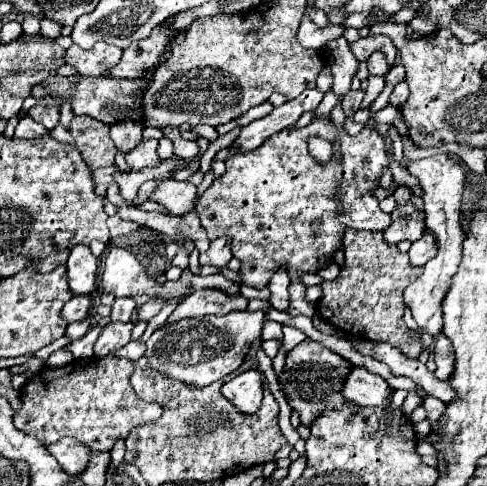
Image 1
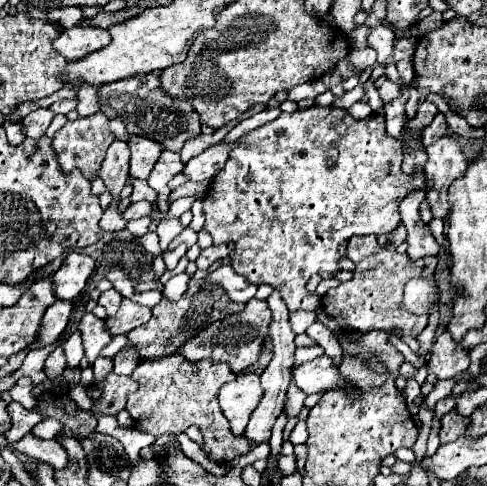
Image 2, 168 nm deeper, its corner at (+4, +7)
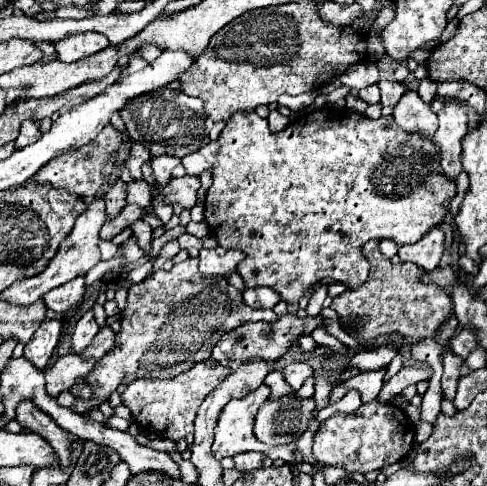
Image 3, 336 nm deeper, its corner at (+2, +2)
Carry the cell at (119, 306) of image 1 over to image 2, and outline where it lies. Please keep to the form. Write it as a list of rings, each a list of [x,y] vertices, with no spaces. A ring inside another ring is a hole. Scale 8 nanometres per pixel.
[[[109,289],[109,291],[101,293],[99,303],[107,309],[107,317],[113,317],[113,315],[119,311],[119,307],[121,307],[123,297],[121,297],[121,293],[119,293],[117,289]]]

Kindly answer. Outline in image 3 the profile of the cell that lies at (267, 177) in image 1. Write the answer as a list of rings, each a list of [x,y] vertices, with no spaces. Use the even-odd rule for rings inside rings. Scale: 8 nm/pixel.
[[[325,108],[325,110],[313,110],[313,114],[305,114],[299,120],[291,122],[283,132],[269,132],[267,120],[259,118],[253,112],[235,112],[227,126],[223,128],[221,136],[215,142],[205,144],[203,148],[191,154],[187,154],[181,159],[182,165],[186,169],[187,175],[200,176],[202,172],[209,172],[213,178],[211,188],[207,190],[205,196],[205,220],[211,228],[211,234],[217,238],[219,246],[223,248],[237,248],[245,254],[245,260],[239,264],[239,274],[245,282],[247,288],[259,288],[259,286],[267,286],[273,288],[281,294],[281,298],[287,304],[297,304],[299,298],[321,278],[333,278],[335,282],[345,284],[347,288],[359,288],[361,284],[365,284],[367,276],[369,276],[369,262],[363,256],[363,244],[371,238],[391,238],[397,244],[415,244],[419,242],[431,228],[439,226],[445,220],[447,214],[447,202],[457,194],[457,186],[451,178],[447,178],[441,170],[439,164],[439,148],[435,146],[435,142],[431,138],[425,138],[419,132],[405,132],[403,128],[399,128],[393,122],[393,116],[381,116],[379,120],[371,120],[359,112],[353,112],[353,126],[351,120],[343,116],[343,110],[349,108],[341,108],[341,114],[337,108]]]

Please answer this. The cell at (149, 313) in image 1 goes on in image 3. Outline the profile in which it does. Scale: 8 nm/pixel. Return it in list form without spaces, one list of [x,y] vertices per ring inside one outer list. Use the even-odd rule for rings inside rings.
[[[103,328],[79,356],[99,360],[103,358],[103,354],[107,354],[107,350],[111,350],[111,346],[115,346],[115,334],[111,332],[111,328]]]

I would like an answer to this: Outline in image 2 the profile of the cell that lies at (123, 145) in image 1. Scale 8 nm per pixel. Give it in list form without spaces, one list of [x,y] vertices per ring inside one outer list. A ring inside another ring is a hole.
[[[115,139],[107,151],[105,161],[101,163],[99,177],[105,181],[111,195],[119,201],[119,193],[125,187],[129,173],[129,145],[125,141]]]

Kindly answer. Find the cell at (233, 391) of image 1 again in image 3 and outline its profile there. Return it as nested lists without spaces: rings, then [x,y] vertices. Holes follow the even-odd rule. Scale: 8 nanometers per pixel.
[[[261,384],[257,390],[253,390],[251,394],[247,394],[247,398],[241,398],[241,400],[231,400],[225,408],[223,408],[223,414],[219,416],[219,424],[217,424],[217,436],[215,436],[215,442],[213,442],[213,456],[217,460],[223,460],[225,456],[237,456],[241,452],[263,452],[273,461],[276,459],[282,459],[291,464],[291,466],[297,466],[297,458],[295,458],[295,446],[279,445],[269,446],[261,444],[255,434],[253,434],[253,422],[255,422],[255,414],[257,410],[261,408],[261,404],[269,398],[269,390],[265,384]]]

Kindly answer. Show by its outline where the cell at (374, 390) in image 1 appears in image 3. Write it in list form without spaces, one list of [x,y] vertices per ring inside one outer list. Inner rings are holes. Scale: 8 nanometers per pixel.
[[[305,362],[289,364],[289,366],[285,366],[281,372],[283,372],[283,378],[287,380],[287,384],[289,384],[293,390],[299,390],[299,388],[303,386],[303,382],[313,374],[313,370],[309,368],[309,364],[305,364]]]

